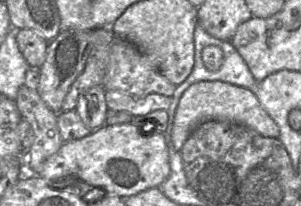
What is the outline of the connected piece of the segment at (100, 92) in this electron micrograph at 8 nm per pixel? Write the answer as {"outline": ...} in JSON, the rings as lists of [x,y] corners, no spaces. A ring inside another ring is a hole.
{"outline":[[[102,86],[88,89],[79,97],[75,111],[91,131],[102,127],[105,124],[108,111],[105,102],[105,89]]]}

